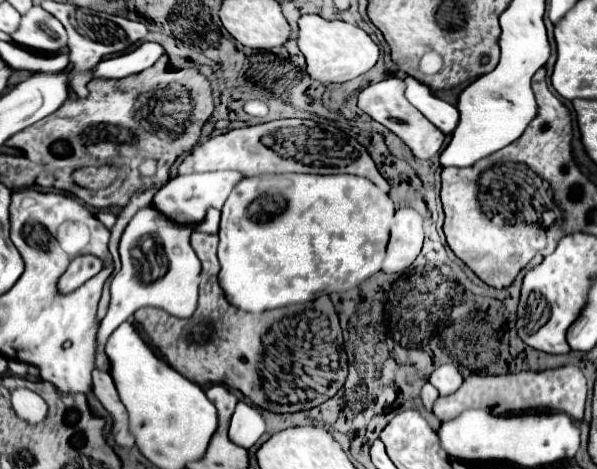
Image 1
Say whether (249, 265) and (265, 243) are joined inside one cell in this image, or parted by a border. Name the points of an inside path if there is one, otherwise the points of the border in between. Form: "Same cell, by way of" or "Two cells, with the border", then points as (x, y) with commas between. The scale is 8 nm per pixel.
Same cell, by way of (253, 252)

